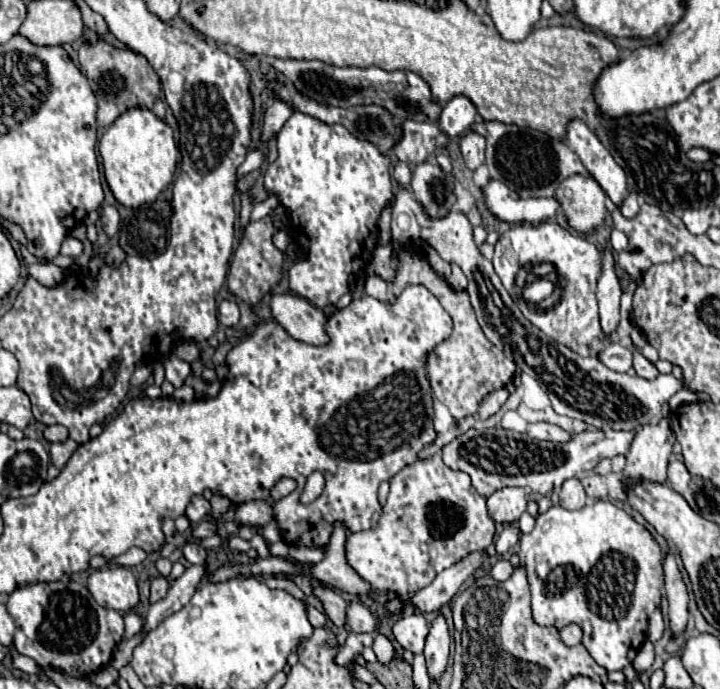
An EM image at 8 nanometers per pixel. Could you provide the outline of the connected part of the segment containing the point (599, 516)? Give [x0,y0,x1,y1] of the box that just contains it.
[519,476,663,671]

